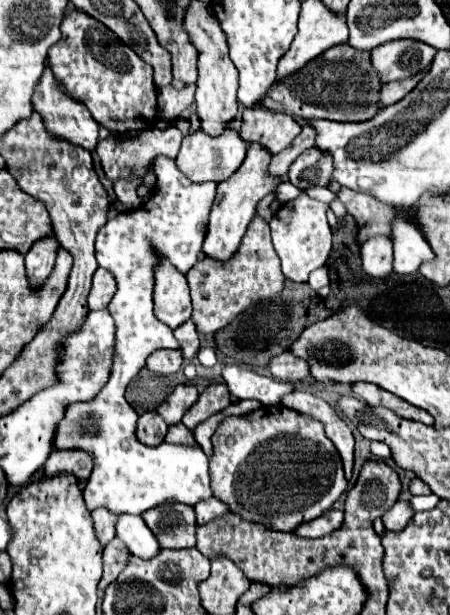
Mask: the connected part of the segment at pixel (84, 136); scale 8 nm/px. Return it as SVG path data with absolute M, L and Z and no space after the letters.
M46 67L46 71L44 71L44 77L40 79L40 83L38 83L38 87L36 87L36 93L34 93L34 97L32 97L32 103L34 103L34 111L42 117L44 127L46 127L46 131L48 131L52 137L70 141L72 145L84 147L84 149L88 149L88 151L94 151L94 149L96 149L100 125L92 119L92 115L88 115L88 109L84 109L80 103L76 103L76 101L70 99L68 95L60 93L58 81L54 79L54 75L52 75L52 71L50 71L48 67Z

